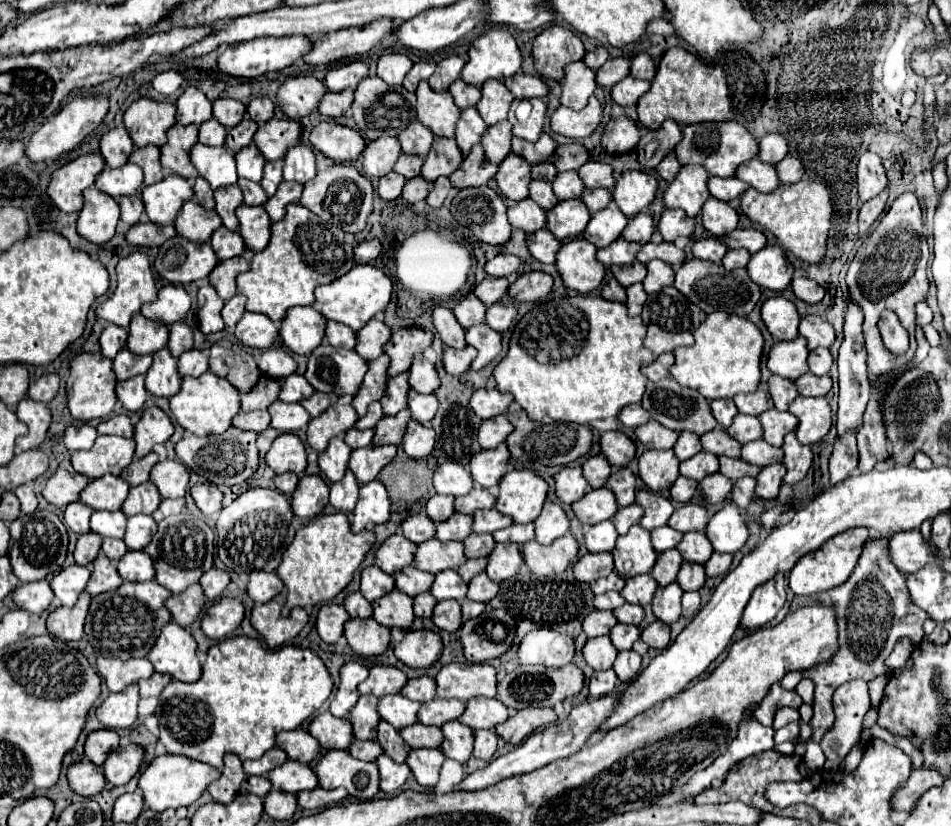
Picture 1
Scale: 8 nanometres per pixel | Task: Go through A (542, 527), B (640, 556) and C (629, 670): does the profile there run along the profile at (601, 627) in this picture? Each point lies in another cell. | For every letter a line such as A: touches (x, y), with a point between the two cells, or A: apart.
A: apart
B: apart
C: apart

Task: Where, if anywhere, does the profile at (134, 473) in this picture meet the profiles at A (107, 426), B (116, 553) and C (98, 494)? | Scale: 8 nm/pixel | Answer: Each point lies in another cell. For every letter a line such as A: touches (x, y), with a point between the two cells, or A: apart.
A: apart
B: apart
C: touches (124, 480)

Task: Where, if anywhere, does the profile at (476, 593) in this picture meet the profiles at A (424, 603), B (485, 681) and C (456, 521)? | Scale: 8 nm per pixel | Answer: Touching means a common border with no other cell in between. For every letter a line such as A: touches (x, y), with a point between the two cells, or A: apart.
A: apart
B: apart
C: apart

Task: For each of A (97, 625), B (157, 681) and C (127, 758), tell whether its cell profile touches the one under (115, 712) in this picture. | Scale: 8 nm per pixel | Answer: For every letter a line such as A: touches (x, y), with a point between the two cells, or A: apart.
A: apart
B: touches (138, 691)
C: apart

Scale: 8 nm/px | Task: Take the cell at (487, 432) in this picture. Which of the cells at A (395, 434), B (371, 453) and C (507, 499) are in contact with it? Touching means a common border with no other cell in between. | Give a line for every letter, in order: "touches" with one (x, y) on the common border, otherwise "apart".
A: apart
B: apart
C: apart

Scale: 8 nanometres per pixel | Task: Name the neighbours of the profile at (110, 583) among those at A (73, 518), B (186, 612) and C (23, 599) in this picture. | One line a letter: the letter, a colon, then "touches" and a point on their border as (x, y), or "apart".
A: apart
B: apart
C: apart

